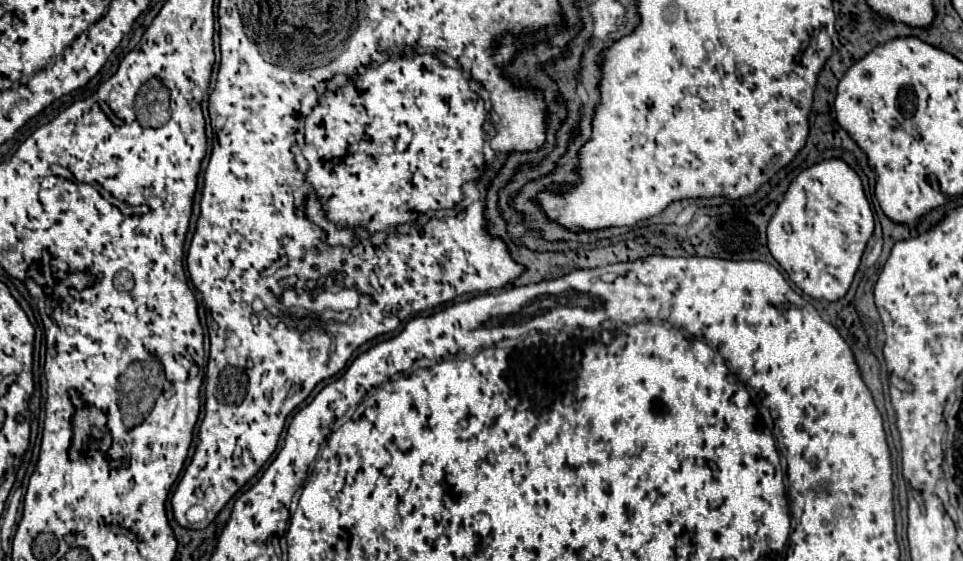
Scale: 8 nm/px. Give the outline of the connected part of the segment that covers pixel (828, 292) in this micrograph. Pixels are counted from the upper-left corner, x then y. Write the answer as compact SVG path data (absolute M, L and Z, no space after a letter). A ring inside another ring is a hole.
M826 159L796 175L790 187L786 189L784 199L780 201L776 213L772 215L766 231L767 247L772 257L780 263L780 267L788 273L788 277L806 295L826 301L838 301L848 293L872 233L874 233L874 211L866 199L862 179L842 159Z

